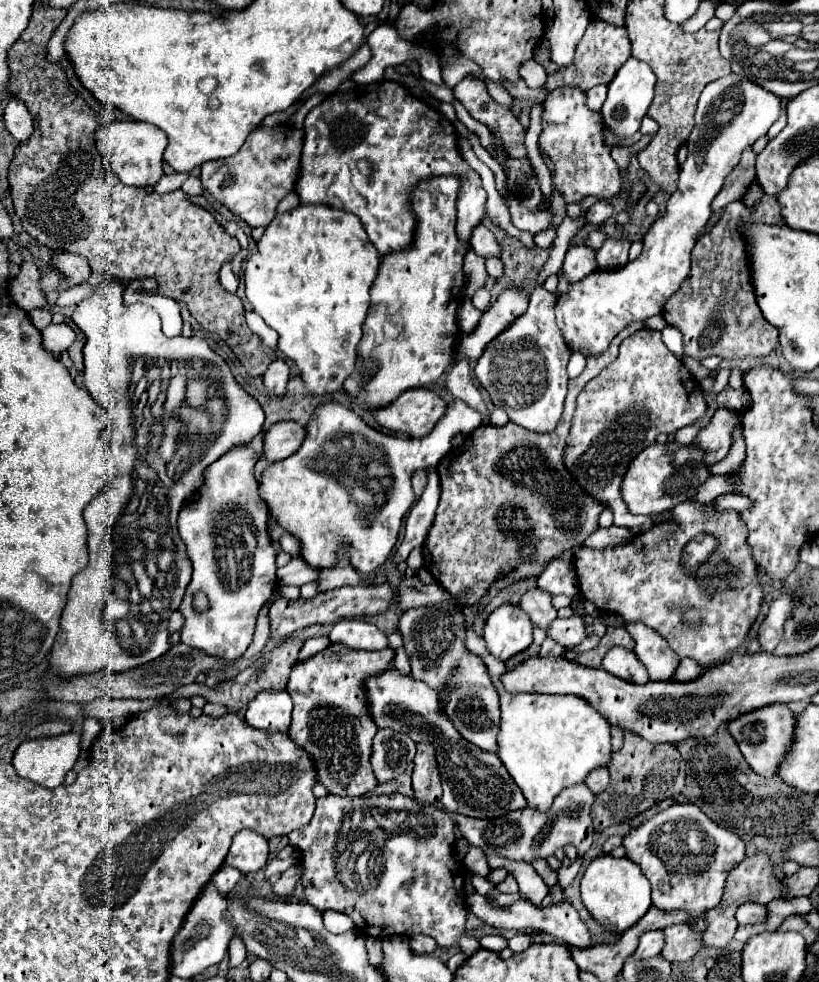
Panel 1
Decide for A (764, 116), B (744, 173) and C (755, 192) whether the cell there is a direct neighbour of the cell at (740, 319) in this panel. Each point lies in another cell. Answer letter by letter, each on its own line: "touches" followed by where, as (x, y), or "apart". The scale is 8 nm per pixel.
A: touches (686, 276)
B: touches (731, 201)
C: touches (748, 206)

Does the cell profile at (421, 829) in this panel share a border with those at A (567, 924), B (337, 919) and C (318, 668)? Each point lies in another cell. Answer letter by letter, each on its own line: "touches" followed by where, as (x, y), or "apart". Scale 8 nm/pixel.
A: touches (466, 904)
B: touches (343, 913)
C: touches (349, 796)

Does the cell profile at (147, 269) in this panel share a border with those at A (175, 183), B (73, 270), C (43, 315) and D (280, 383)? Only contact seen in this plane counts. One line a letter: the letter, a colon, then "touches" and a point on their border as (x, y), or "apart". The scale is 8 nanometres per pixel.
A: touches (163, 193)
B: touches (76, 254)
C: apart
D: touches (268, 366)

